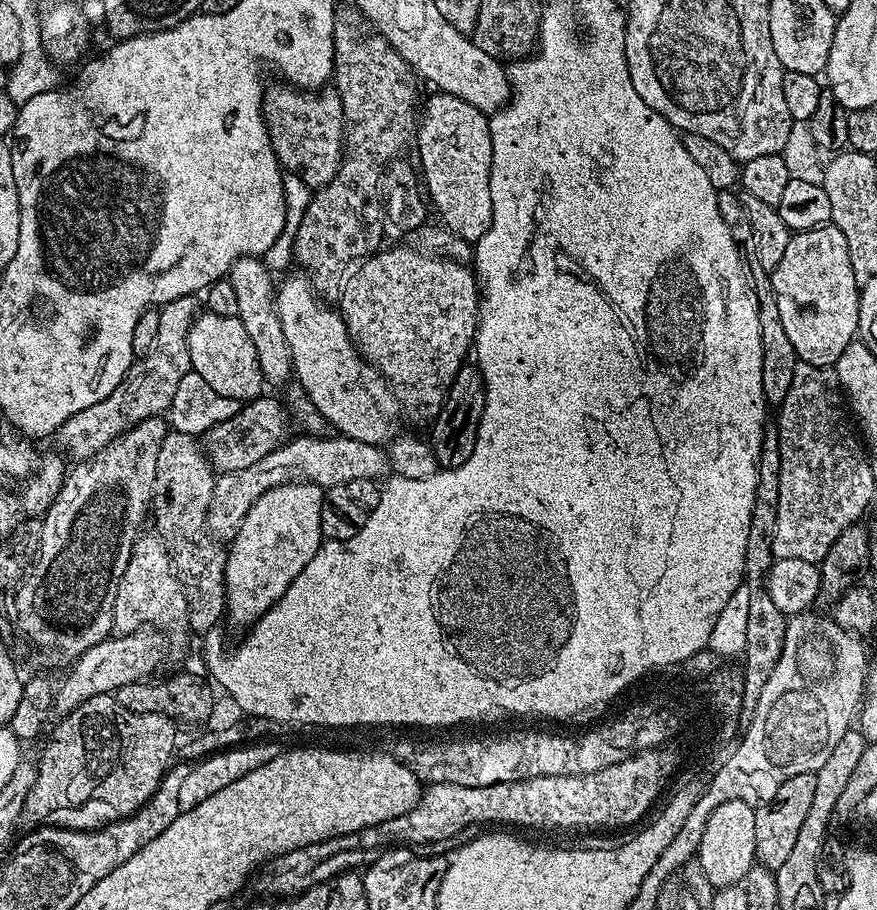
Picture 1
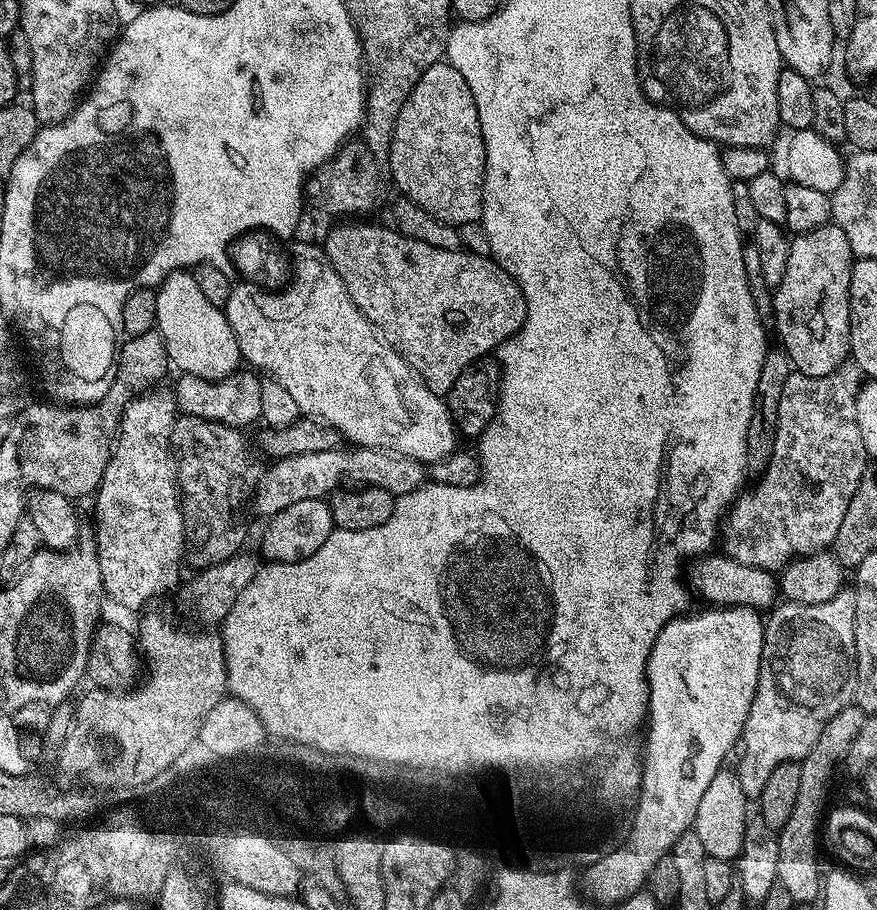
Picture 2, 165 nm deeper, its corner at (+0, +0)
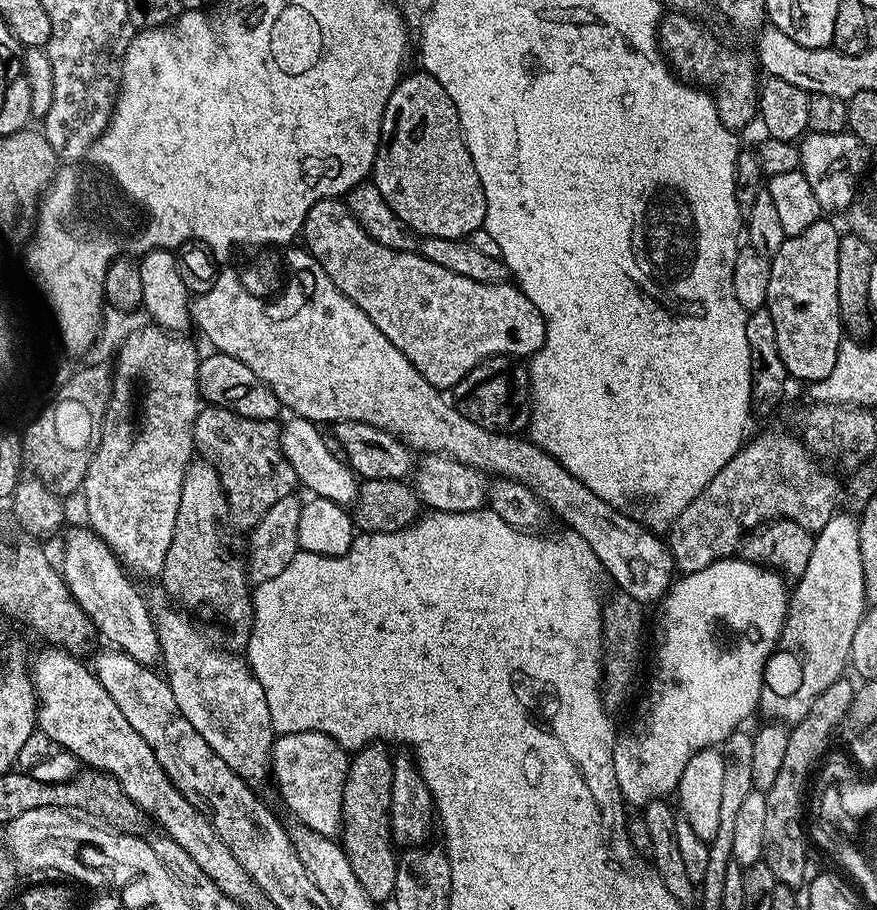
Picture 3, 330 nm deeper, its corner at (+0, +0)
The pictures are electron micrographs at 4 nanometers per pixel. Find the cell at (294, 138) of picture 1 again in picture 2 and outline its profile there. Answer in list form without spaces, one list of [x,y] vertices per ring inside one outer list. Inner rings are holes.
[[[353,138],[343,144],[327,164],[321,164],[317,172],[307,177],[304,185],[307,203],[328,216],[340,216],[336,218],[356,218],[359,212],[372,212],[380,200],[379,167],[381,165],[363,139]]]

